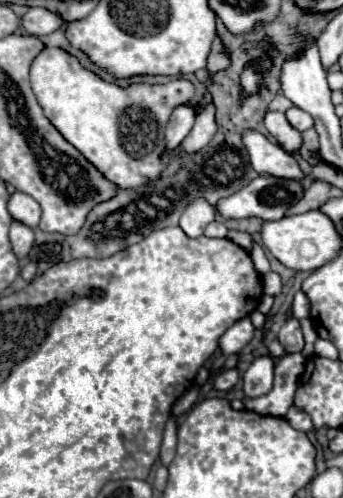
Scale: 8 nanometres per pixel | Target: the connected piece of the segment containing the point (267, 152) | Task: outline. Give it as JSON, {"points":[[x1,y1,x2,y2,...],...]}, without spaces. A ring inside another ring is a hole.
{"points":[[244,131,242,143,250,155,250,165,254,167,254,171,268,173,274,177,302,179,302,169,298,161,292,155,288,155,280,145,268,141,260,131]]}

